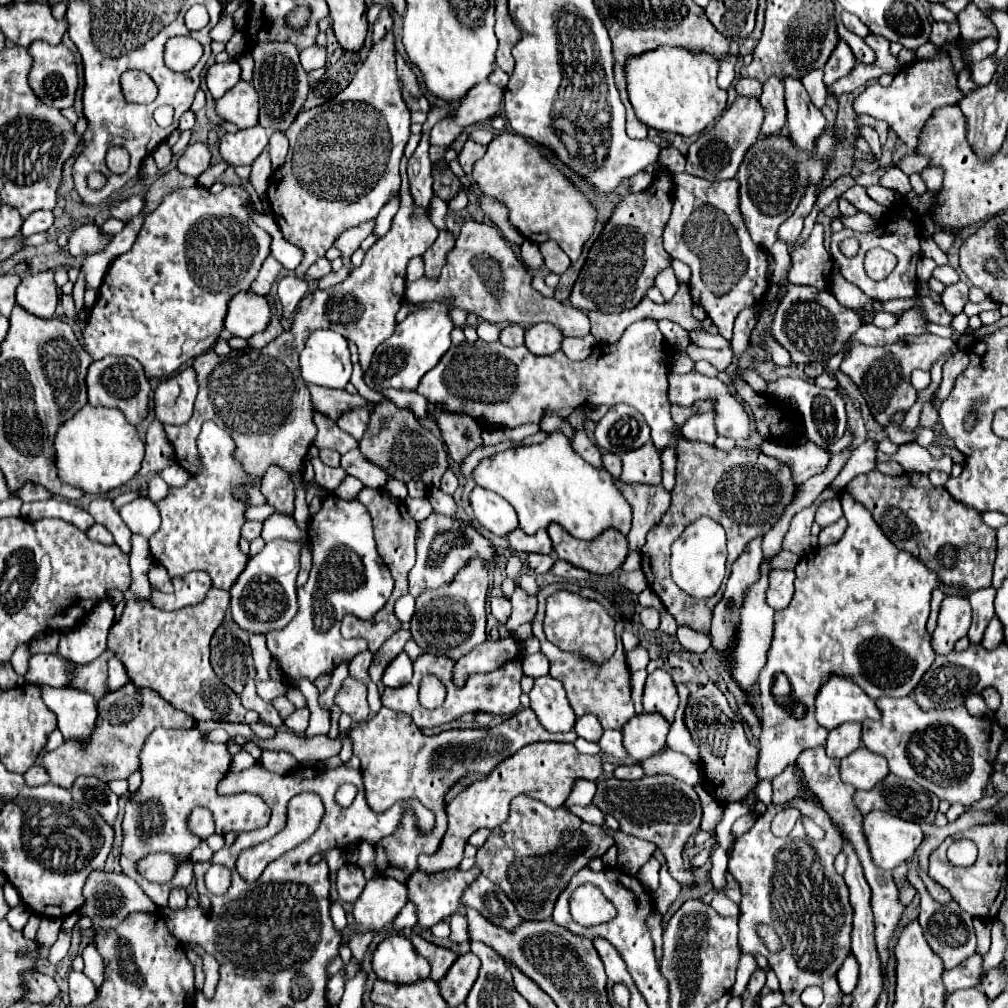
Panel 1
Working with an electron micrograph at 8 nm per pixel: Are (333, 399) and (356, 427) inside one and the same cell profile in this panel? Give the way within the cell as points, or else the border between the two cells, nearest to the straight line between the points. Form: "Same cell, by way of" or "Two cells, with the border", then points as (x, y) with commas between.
Two cells, with the border (336, 421), (341, 415), (343, 415), (344, 412), (347, 412), (349, 409), (355, 408), (356, 406), (368, 405), (369, 407), (371, 407)

